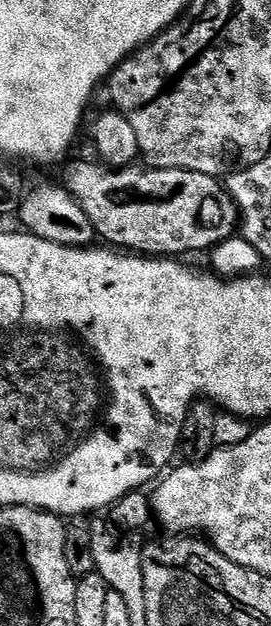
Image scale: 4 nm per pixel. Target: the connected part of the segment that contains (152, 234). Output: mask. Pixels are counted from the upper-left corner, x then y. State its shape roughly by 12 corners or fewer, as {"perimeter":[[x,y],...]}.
{"perimeter":[[67,163],[63,185],[112,248],[211,252],[240,209],[220,178]]}

